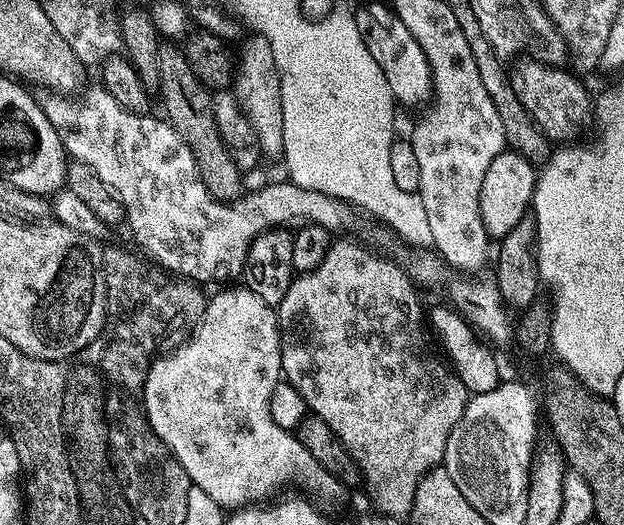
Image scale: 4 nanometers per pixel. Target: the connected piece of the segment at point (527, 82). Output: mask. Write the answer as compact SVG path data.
M523 58L515 62L513 67L514 71L512 69L509 72L512 89L531 115L532 121L542 131L543 137L554 145L570 145L578 141L582 130L590 123L590 95L585 85L576 76L562 71L566 69L558 65Z

